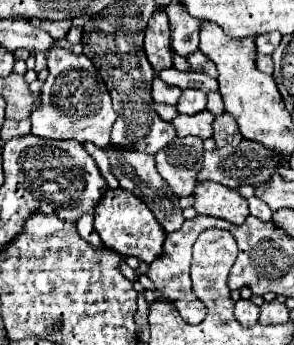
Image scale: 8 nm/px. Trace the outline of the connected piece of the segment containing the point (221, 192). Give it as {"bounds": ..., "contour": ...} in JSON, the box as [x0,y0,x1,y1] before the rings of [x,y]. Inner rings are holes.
{"bounds":[195,182,249,224],"contour":[[[199,182],[195,186],[195,210],[197,214],[209,214],[223,218],[231,224],[243,224],[249,216],[249,202],[231,188],[217,182]]]}

